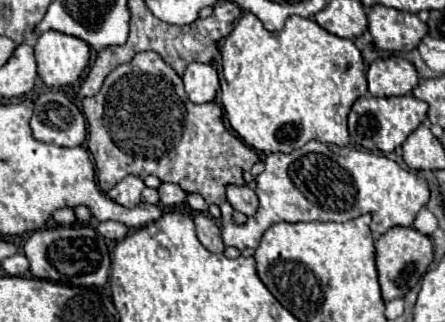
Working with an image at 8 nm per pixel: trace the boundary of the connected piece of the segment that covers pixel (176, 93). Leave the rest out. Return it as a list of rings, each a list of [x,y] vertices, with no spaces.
[[[140,52],[128,64],[112,70],[102,90],[82,100],[82,110],[88,122],[88,150],[92,154],[98,186],[102,192],[108,192],[116,182],[134,174],[134,176],[156,176],[162,182],[174,182],[184,192],[200,194],[208,204],[224,204],[228,186],[244,186],[244,170],[250,170],[258,162],[258,154],[248,148],[240,138],[230,134],[222,122],[222,110],[216,102],[192,104],[184,92],[182,78],[162,60],[156,52]]]

